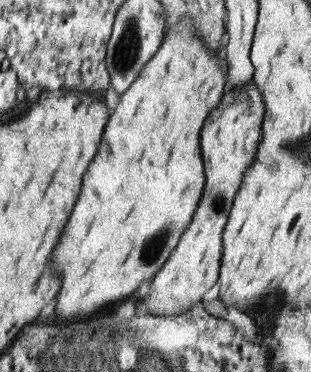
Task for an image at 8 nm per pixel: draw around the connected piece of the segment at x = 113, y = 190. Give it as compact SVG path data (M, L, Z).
M182 17L166 29L156 54L143 66L138 78L119 95L119 102L108 122L96 156L82 180L82 192L68 217L54 252L54 268L64 276L56 302L56 316L72 320L80 314L100 312L125 301L142 282L164 266L192 222L204 191L203 156L200 135L204 121L216 108L227 86L228 69L222 49L213 53L195 33L193 20Z

